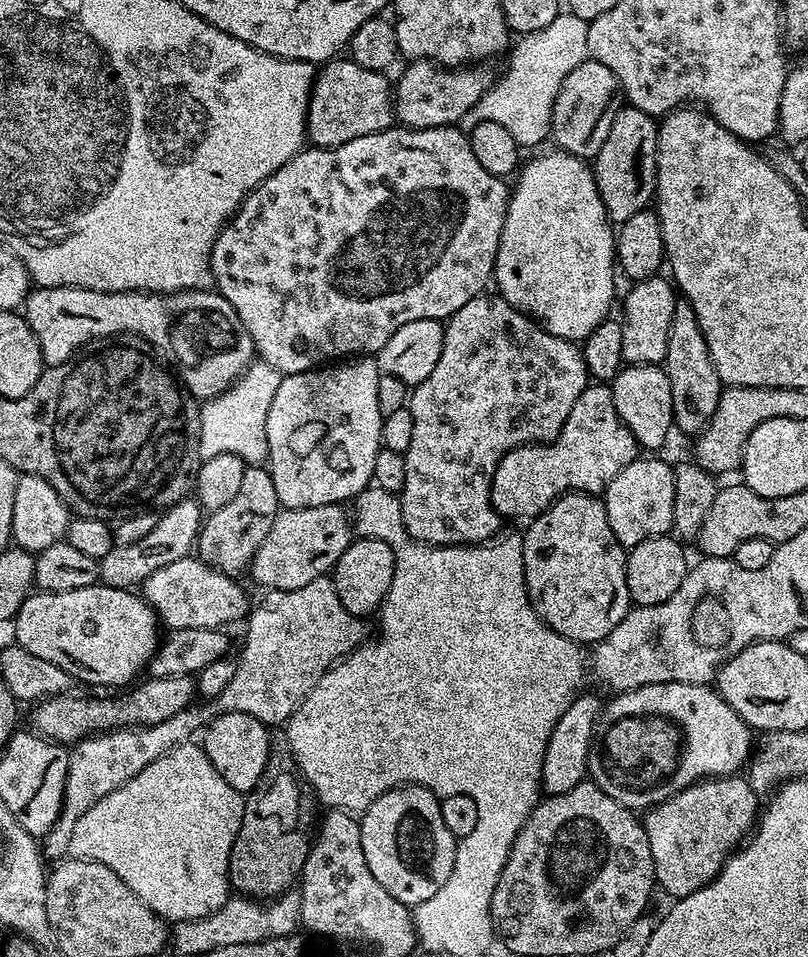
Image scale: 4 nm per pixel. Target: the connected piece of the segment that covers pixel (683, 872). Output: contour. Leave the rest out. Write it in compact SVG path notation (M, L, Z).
M710 778L656 805L642 823L654 858L657 885L663 886L672 876L670 892L681 893L704 883L744 832L756 806L757 796L744 778Z

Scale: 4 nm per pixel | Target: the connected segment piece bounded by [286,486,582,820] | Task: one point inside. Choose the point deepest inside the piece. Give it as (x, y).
(467, 684)

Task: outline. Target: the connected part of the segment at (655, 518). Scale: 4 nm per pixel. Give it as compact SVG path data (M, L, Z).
M637 458L630 462L608 483L602 493L602 503L614 538L631 550L655 536L666 536L673 531L674 468L664 460Z

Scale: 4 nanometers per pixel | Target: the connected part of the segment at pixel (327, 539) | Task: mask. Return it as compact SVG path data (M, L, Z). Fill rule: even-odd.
M337 503L319 505L317 508L284 508L277 511L268 526L268 532L250 557L253 578L264 587L264 590L285 592L298 590L298 586L306 586L306 582L314 582L314 578L323 576L335 568L338 558L347 550L350 543L350 522L342 509L344 508Z

